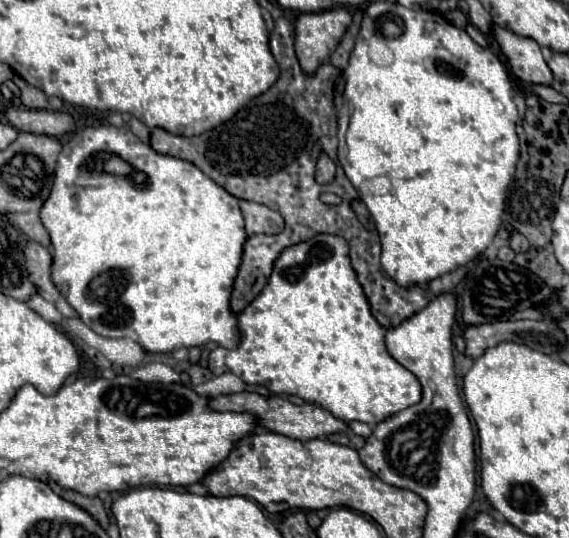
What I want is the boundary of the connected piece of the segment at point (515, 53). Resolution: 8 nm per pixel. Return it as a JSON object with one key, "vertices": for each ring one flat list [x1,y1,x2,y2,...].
{"vertices":[[494,26,492,38,520,80,544,86,552,84,552,70,544,62,540,46,532,38,518,36,500,26]]}

